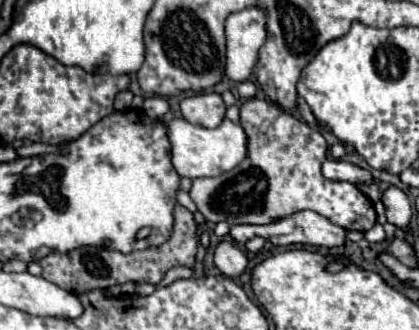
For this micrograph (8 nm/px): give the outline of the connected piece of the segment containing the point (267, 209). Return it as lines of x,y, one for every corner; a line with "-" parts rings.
262,99
244,101
244,105
240,107
240,125
248,135
248,157
244,159
244,163
240,163
236,169
222,173
218,177
202,177
202,179
194,179
192,183
190,197
194,199
198,211
206,217
206,221
212,221
212,223
224,221
228,225
240,225
240,223
266,225
266,223
284,219
286,215
294,215
296,211
310,209
348,231
364,233
376,223
376,211
372,201
356,185
330,181
320,173
324,157
320,157
318,153
326,153
328,145
318,131
310,129
304,121
296,119
292,113

